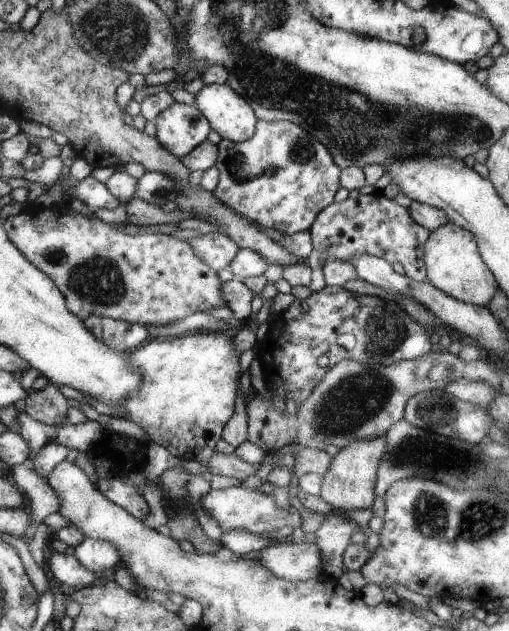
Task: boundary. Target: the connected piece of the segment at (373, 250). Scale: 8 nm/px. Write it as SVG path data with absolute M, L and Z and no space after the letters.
M374 191L368 195L360 194L355 199L348 197L327 205L319 213L318 219L308 230L313 248L322 258L346 259L357 254L368 254L384 258L388 263L402 263L404 273L410 280L427 281L426 259L423 257L423 247L431 235L431 230L414 222L408 211L407 202L391 200Z

